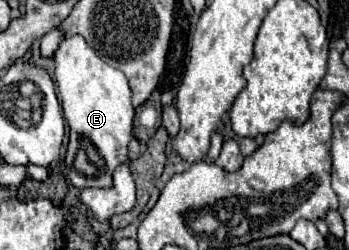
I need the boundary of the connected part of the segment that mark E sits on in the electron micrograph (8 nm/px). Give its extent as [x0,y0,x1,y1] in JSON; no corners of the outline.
[55,36,135,190]

